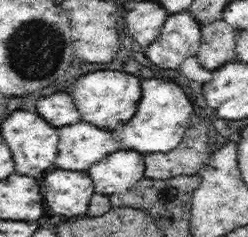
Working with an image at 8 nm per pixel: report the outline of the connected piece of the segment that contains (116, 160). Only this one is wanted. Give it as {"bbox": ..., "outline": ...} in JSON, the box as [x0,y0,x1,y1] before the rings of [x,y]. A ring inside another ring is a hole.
{"bbox":[89,150,144,195],"outline":[[[117,150],[91,166],[89,176],[95,182],[95,192],[112,195],[125,194],[144,177],[143,156],[135,150]]]}

